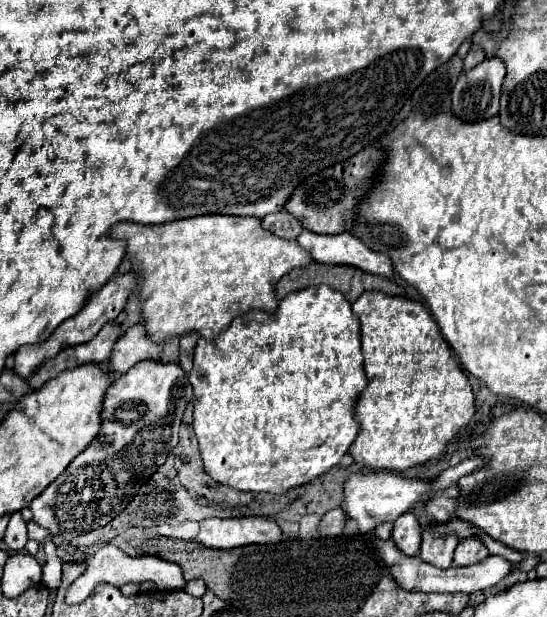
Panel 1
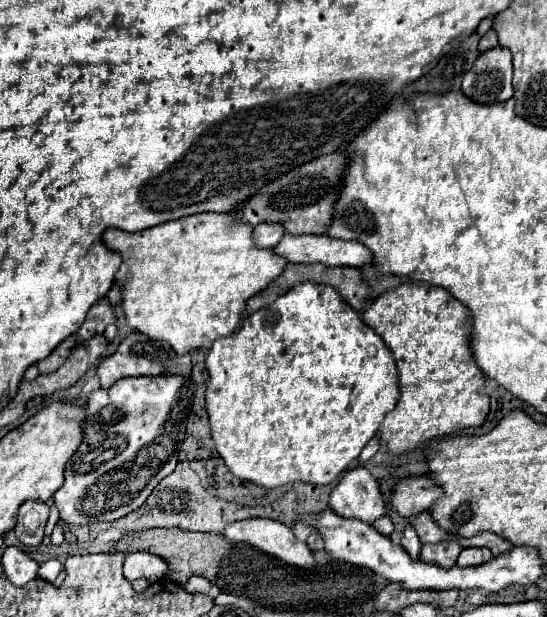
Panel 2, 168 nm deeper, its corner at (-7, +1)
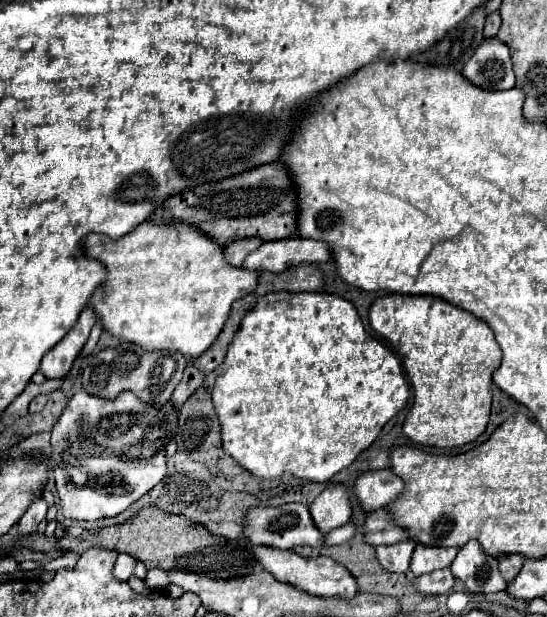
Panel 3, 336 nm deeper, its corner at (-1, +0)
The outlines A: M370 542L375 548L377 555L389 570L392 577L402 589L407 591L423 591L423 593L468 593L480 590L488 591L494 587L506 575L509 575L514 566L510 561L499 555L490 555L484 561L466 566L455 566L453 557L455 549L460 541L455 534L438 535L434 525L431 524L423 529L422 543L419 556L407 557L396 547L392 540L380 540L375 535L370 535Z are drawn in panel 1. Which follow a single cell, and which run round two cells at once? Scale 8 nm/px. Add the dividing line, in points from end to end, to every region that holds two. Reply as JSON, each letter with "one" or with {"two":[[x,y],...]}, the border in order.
{"A":{"two":[[419,555],[422,560],[440,568],[453,565]]}}

